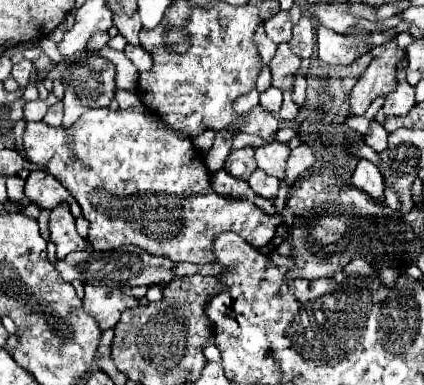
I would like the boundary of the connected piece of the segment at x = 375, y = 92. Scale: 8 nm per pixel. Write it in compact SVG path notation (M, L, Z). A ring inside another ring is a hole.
M389 41L371 51L373 61L361 75L351 91L351 111L353 115L363 115L371 101L379 95L387 95L397 87L397 71L405 51L397 47L397 41Z

